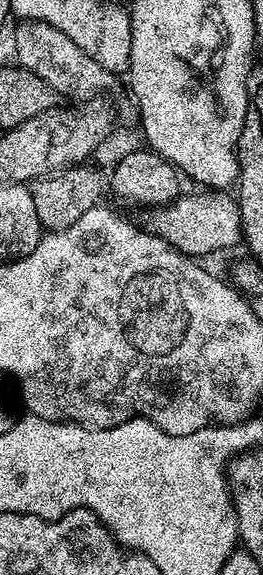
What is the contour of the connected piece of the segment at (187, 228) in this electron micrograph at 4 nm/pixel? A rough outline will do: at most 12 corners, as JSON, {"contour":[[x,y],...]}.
{"contour":[[199,190],[146,213],[192,258],[243,240],[236,197]]}

